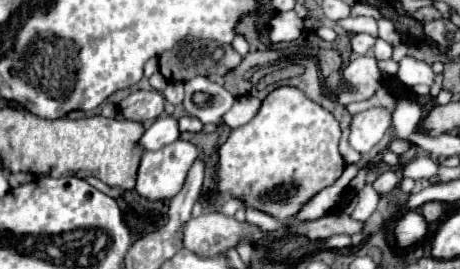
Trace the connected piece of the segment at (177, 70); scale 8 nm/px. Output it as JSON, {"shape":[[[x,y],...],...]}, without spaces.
{"shape":[[[185,40],[179,42],[173,50],[159,56],[159,68],[169,82],[187,82],[197,74],[223,76],[239,66],[241,60],[243,56],[239,56],[229,44],[209,40]]]}

